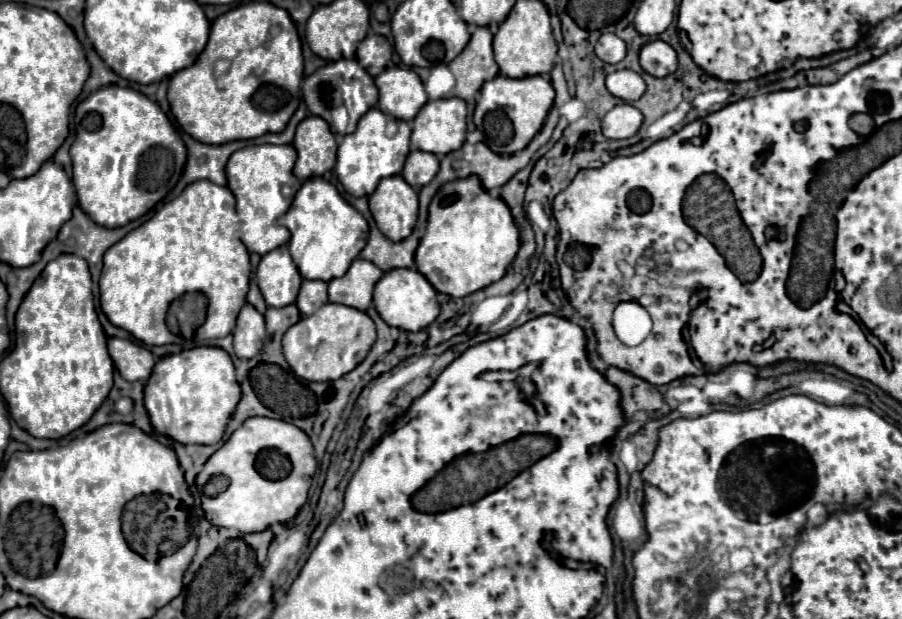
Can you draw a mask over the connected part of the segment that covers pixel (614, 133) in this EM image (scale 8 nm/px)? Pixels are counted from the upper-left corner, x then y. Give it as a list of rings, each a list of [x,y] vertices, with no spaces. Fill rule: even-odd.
[[[617,104],[605,114],[601,122],[603,134],[611,140],[631,138],[641,124],[643,124],[643,114],[631,104]]]

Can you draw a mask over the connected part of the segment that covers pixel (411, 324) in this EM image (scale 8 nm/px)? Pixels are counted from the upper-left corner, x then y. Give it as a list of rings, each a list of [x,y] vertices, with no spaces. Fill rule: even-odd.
[[[393,268],[391,272],[385,272],[379,284],[375,284],[373,302],[379,316],[389,326],[395,326],[407,332],[419,332],[439,316],[439,302],[437,302],[435,288],[427,282],[427,278],[421,272],[411,268]]]

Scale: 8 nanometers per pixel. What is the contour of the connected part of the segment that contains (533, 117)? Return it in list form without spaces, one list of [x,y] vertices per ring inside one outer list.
[[[499,74],[487,84],[483,84],[475,106],[473,122],[483,132],[485,136],[483,142],[495,154],[507,156],[523,150],[533,140],[533,136],[541,130],[553,106],[553,98],[555,98],[555,90],[547,76],[529,76],[529,78],[515,80]]]

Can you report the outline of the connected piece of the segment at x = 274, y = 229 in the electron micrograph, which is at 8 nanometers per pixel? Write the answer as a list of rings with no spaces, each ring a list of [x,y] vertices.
[[[253,144],[231,154],[227,162],[227,186],[235,196],[235,208],[241,218],[241,240],[249,252],[263,256],[289,242],[291,232],[283,228],[281,218],[301,188],[301,182],[293,176],[295,160],[297,152],[293,144]]]

